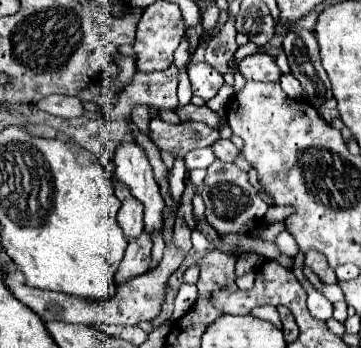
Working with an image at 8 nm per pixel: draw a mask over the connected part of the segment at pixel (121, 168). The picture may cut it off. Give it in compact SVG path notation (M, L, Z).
M120 144L116 150L116 176L122 180L132 196L144 206L144 232L156 234L162 228L164 200L152 176L152 166L144 150L136 144Z

